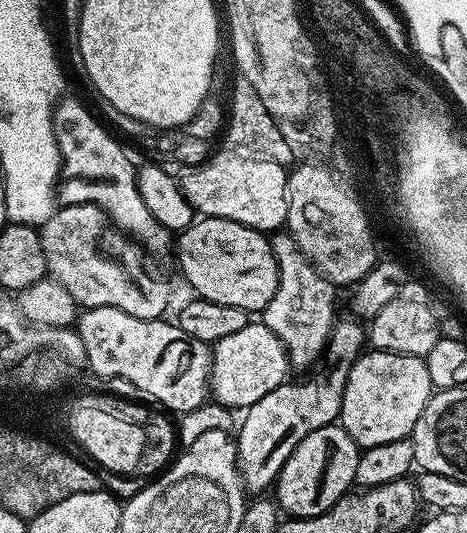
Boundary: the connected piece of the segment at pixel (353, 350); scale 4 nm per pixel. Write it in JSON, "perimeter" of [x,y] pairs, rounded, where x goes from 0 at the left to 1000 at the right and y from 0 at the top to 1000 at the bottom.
{"perimeter":[[[730,593],[715,602],[713,625],[692,666],[698,679],[690,694],[672,692],[662,698],[672,702],[657,704],[647,717],[615,713],[597,728],[572,735],[563,750],[546,750],[546,758],[522,771],[525,786],[512,792],[516,809],[503,814],[507,882],[535,929],[565,929],[574,921],[567,917],[591,906],[615,856],[632,848],[649,818],[675,811],[675,803],[711,799],[728,786],[734,728],[743,720],[747,694],[786,649],[784,614],[762,595],[745,595]]]}

